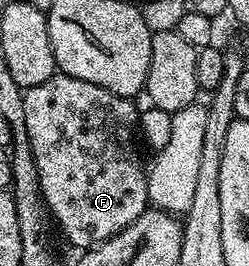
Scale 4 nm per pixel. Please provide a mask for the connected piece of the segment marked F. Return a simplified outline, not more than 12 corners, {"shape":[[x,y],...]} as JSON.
{"shape":[[61,74],[25,89],[42,197],[93,248],[151,203],[139,105]]}

